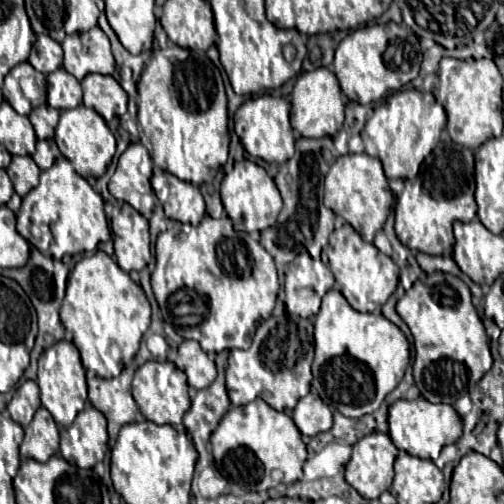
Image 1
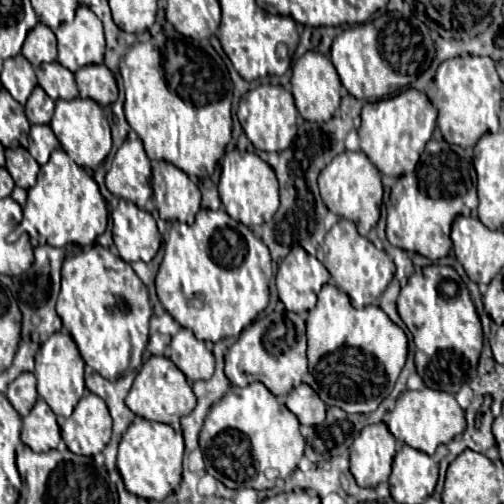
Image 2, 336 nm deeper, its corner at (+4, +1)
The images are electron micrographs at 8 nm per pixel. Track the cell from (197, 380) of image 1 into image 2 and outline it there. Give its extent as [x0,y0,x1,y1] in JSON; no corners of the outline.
[171,328,215,382]

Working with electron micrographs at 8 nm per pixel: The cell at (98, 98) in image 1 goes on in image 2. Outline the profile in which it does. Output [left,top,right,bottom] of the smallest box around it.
[75,64,117,106]

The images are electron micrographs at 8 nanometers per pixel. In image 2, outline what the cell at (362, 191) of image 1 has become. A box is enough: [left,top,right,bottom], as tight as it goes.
[319,152,383,236]

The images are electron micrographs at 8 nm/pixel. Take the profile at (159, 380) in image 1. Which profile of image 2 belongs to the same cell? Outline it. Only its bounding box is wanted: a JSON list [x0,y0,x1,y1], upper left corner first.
[125,356,197,432]

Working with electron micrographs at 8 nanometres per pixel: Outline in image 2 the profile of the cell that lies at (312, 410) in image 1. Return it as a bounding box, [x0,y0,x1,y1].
[285,384,325,426]

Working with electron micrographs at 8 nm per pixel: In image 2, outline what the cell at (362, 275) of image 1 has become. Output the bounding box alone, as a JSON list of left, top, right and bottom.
[323,218,396,308]

